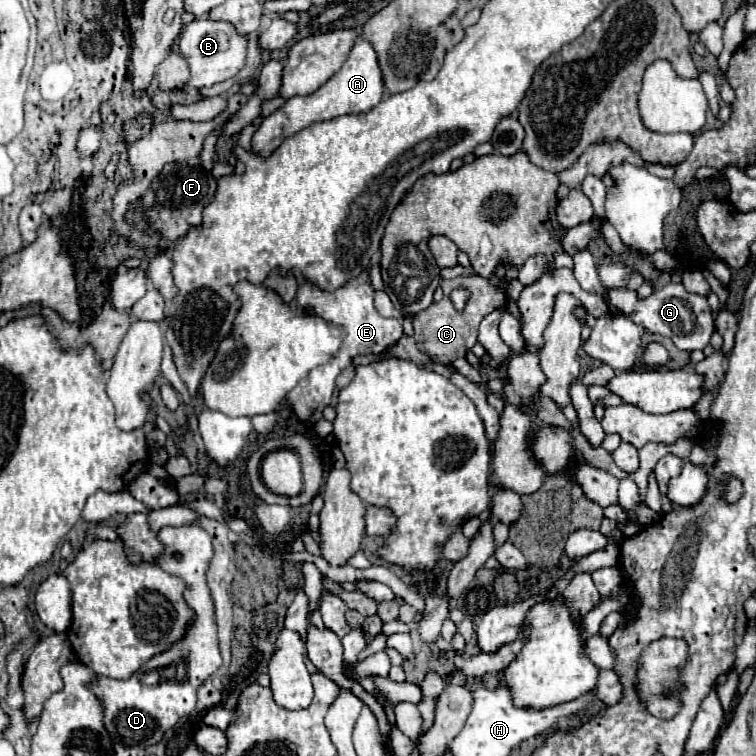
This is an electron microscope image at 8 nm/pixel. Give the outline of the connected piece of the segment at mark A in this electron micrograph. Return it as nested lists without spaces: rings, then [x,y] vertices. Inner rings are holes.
[[[358,38],[358,42],[354,44],[354,48],[352,48],[348,60],[344,62],[344,66],[326,84],[322,84],[310,96],[290,98],[280,110],[276,110],[268,118],[264,118],[264,122],[260,124],[260,130],[252,138],[252,148],[254,148],[252,152],[268,156],[270,152],[274,152],[282,144],[284,134],[294,136],[298,130],[302,130],[302,128],[306,128],[314,122],[320,122],[320,120],[330,120],[330,118],[344,116],[344,114],[368,112],[382,98],[384,98],[384,78],[382,78],[382,70],[380,70],[380,64],[378,64],[376,50],[370,42]]]

